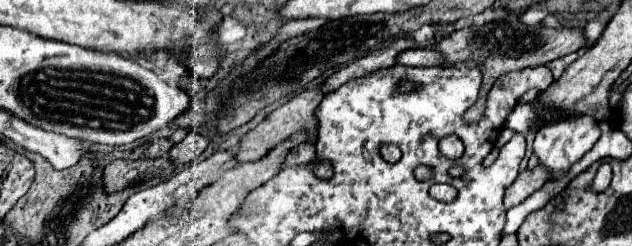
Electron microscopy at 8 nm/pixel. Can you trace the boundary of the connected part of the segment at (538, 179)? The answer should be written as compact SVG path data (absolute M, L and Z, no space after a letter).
M542 165L534 167L534 169L526 169L518 175L518 179L512 183L512 187L506 189L504 195L504 207L510 209L514 205L520 205L528 195L532 195L534 191L538 191L546 181L548 181L550 173L548 169L544 169Z

